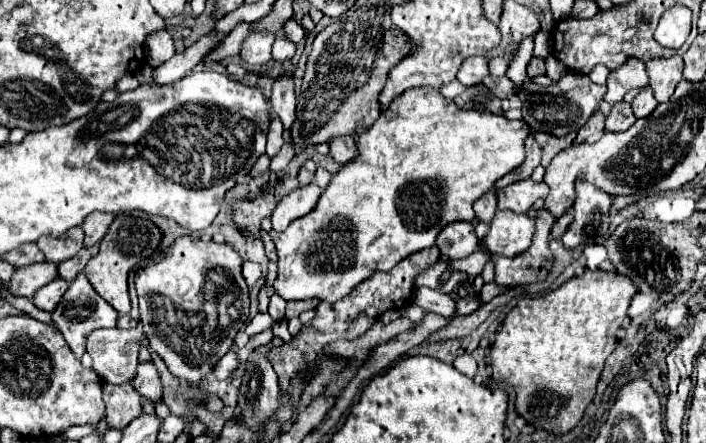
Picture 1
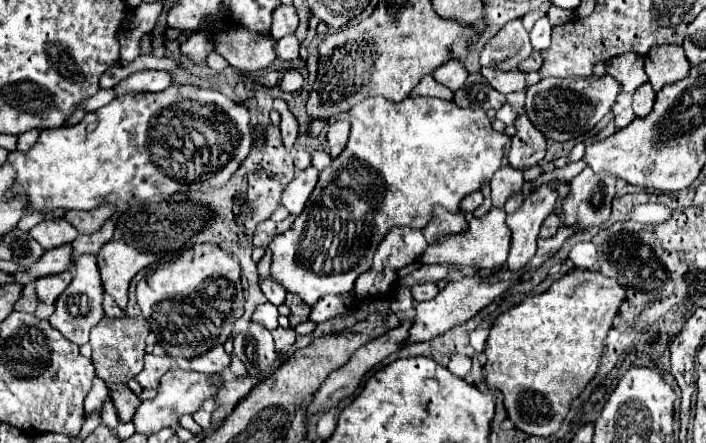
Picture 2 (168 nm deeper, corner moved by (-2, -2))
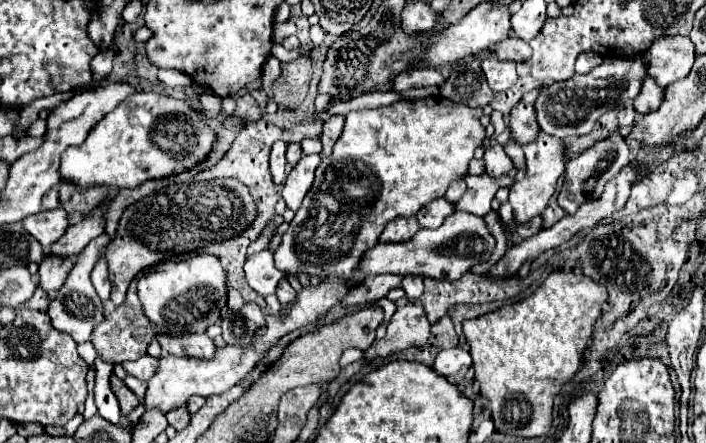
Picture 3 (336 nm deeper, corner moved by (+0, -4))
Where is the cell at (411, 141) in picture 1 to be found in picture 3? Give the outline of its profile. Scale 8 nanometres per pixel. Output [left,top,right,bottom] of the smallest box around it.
[274,97,486,275]

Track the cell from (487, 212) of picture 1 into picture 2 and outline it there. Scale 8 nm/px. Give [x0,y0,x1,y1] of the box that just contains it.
[460,191,484,213]

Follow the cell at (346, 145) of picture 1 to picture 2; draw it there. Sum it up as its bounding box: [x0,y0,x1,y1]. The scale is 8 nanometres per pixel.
[326,115,350,159]

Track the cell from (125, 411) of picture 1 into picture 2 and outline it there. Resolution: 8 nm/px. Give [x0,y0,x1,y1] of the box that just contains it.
[108,385,140,423]

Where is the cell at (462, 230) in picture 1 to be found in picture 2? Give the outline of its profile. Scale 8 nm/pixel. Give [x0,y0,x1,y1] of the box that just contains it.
[422,207,468,241]

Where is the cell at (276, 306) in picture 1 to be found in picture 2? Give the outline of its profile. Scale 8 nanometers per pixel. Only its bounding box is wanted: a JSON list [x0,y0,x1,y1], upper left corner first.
[260,277,286,307]

